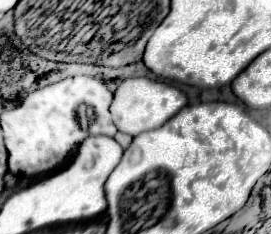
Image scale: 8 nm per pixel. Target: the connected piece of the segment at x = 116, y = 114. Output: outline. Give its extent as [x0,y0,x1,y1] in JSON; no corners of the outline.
[110,77,188,137]

